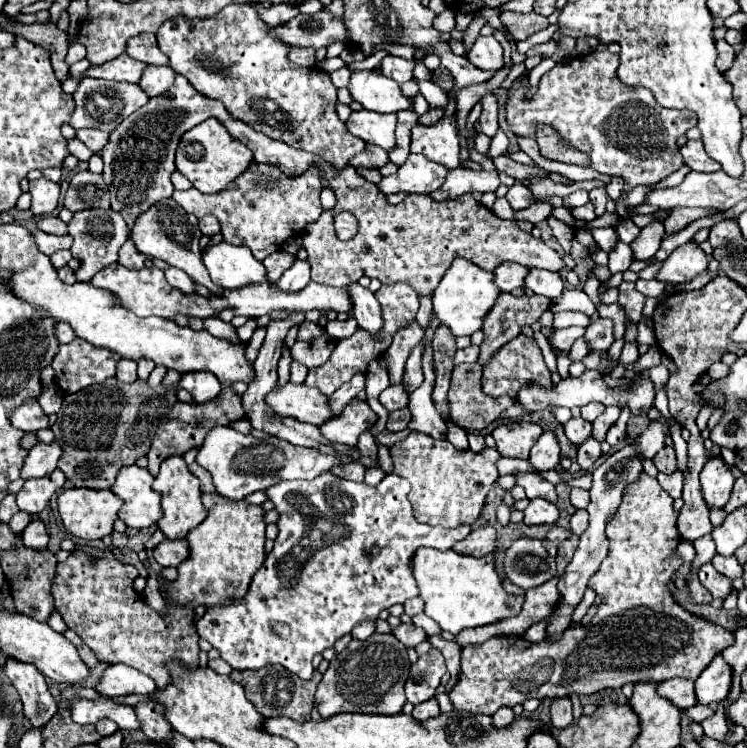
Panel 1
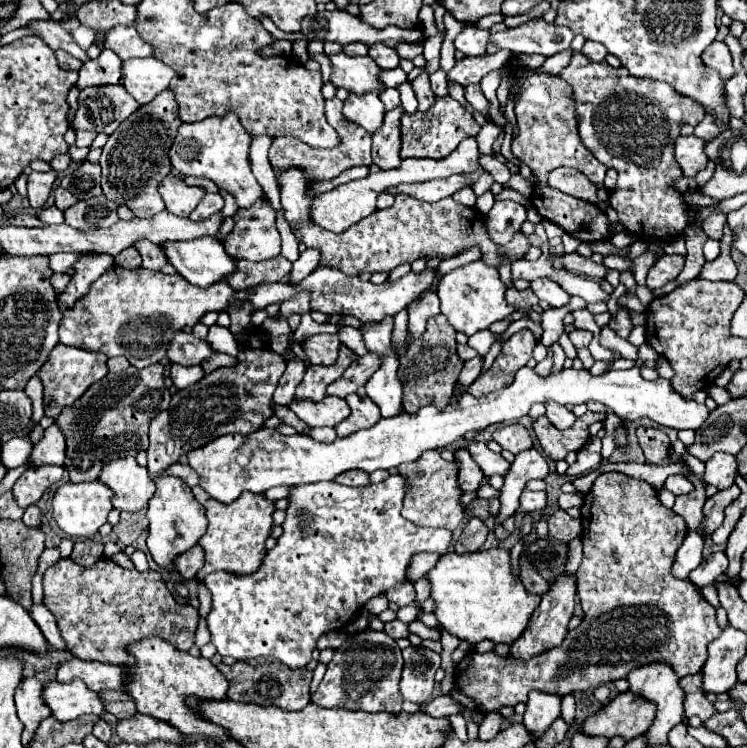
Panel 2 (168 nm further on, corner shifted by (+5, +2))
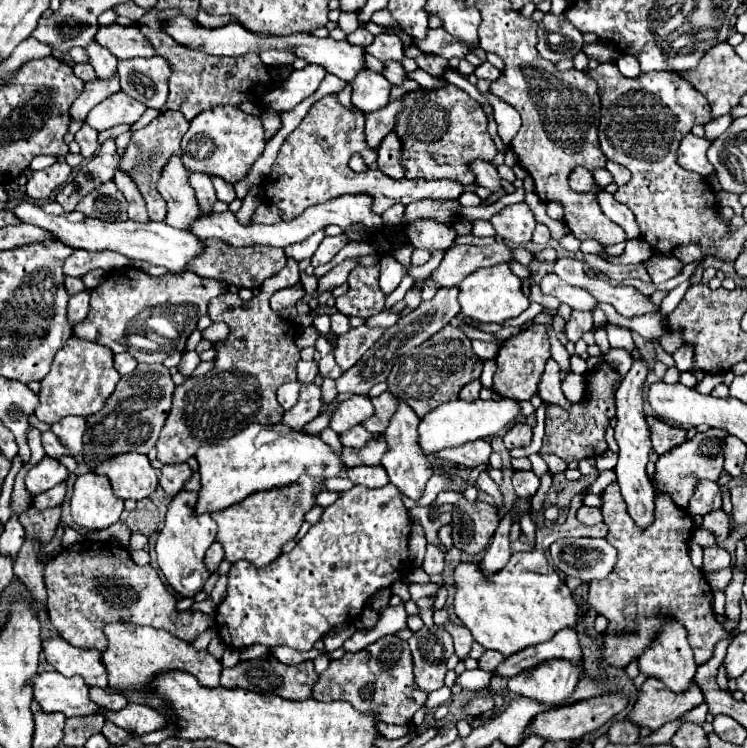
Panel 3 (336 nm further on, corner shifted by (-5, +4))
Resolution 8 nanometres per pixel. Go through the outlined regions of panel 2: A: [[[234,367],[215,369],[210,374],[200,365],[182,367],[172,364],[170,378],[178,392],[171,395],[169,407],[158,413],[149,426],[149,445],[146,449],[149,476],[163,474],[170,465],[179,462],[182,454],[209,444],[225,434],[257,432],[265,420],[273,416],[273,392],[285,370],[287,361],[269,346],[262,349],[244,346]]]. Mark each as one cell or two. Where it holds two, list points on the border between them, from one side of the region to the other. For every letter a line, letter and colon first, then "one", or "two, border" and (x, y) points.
A: two, border (205, 374), (201, 380), (178, 389)

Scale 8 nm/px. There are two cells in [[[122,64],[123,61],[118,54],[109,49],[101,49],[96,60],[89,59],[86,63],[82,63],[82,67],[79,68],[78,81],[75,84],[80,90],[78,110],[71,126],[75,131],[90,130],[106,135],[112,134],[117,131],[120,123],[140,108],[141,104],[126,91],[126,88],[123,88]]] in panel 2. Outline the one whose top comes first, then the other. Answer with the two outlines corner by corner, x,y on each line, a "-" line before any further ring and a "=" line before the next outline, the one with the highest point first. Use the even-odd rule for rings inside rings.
101,49
96,60
89,59
79,68
79,77
75,86
82,90
90,86
122,83
123,61
118,54
109,49
=
123,84
94,85
80,90
78,110
72,128
112,134
141,104
123,88

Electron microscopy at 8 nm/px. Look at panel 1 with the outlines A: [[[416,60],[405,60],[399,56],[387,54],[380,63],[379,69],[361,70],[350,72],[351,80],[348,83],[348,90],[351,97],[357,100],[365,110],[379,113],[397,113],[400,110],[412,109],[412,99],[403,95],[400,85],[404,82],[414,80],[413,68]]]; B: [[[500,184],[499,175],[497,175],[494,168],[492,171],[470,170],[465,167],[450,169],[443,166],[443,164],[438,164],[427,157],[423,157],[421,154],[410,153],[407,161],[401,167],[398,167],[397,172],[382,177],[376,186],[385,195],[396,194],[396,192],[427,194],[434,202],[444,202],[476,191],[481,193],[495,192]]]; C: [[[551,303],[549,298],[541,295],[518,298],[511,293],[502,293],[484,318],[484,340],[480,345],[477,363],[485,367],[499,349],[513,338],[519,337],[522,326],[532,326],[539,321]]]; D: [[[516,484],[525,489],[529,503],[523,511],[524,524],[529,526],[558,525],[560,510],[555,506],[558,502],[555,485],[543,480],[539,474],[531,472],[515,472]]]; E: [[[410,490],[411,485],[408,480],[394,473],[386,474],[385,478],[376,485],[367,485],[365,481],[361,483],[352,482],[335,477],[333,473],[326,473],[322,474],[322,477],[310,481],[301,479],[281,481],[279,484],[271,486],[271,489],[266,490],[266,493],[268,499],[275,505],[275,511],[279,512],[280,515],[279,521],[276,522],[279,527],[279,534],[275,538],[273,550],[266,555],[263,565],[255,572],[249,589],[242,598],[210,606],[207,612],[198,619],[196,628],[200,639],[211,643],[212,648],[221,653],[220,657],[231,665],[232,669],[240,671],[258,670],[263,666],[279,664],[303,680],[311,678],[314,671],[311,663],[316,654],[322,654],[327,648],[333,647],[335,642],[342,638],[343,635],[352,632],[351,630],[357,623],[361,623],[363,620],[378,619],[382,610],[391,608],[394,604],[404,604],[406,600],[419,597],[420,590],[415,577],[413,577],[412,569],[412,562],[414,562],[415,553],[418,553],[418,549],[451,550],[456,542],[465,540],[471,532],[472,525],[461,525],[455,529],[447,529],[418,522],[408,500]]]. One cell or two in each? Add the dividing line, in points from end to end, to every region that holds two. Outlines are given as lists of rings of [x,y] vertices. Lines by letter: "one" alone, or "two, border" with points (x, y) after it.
A: two, border (378, 69), (389, 77), (400, 84)
B: two, border (450, 169), (445, 176), (444, 182), (428, 195)
C: one
D: two, border (529, 500), (534, 497), (542, 497), (554, 503)
E: one

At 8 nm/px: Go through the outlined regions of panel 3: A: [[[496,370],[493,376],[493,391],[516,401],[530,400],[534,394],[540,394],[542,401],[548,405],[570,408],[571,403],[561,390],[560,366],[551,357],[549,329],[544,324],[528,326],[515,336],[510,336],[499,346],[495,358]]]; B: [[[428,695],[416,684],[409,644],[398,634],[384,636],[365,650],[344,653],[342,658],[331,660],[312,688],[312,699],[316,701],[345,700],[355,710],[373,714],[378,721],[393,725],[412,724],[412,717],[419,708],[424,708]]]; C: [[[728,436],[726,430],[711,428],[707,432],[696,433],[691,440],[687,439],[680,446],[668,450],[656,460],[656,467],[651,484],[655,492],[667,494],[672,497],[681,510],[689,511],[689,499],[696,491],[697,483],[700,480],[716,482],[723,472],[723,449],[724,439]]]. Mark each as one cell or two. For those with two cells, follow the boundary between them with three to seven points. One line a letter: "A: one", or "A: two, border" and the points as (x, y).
A: two, border (550, 356), (544, 366), (537, 392)
B: one
C: one

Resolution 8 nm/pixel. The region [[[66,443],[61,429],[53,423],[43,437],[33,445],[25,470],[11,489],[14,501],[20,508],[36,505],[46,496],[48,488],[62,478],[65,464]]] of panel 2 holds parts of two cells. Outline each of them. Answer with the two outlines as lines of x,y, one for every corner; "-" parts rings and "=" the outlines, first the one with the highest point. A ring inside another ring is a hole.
53,423
46,428
43,437
37,444
33,445
29,461
26,462
27,469
41,468
46,465
65,464
66,443
61,429
=
46,465
25,470
11,489
14,501
22,509
36,505
41,497
46,496
48,488
62,478
64,470
63,465

